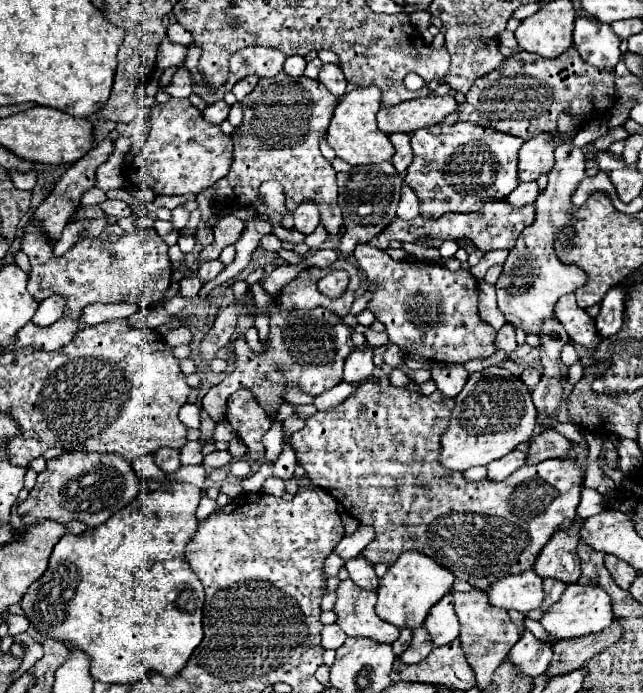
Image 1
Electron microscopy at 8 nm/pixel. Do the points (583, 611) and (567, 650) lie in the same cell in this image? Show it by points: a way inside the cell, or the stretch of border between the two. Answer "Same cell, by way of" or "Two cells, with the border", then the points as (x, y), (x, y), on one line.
Two cells, with the border (552, 644), (561, 640), (577, 639), (601, 633), (604, 629), (610, 628), (610, 625), (616, 621)

